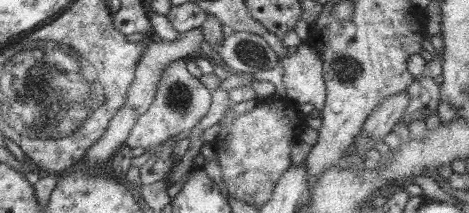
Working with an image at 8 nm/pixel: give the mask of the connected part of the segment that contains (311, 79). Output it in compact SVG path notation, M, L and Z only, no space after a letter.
M306 43L298 45L292 50L292 53L281 57L280 61L284 66L284 87L288 99L294 100L296 104L312 104L315 109L321 111L325 97L327 96L327 87L323 76L323 59L312 47Z

